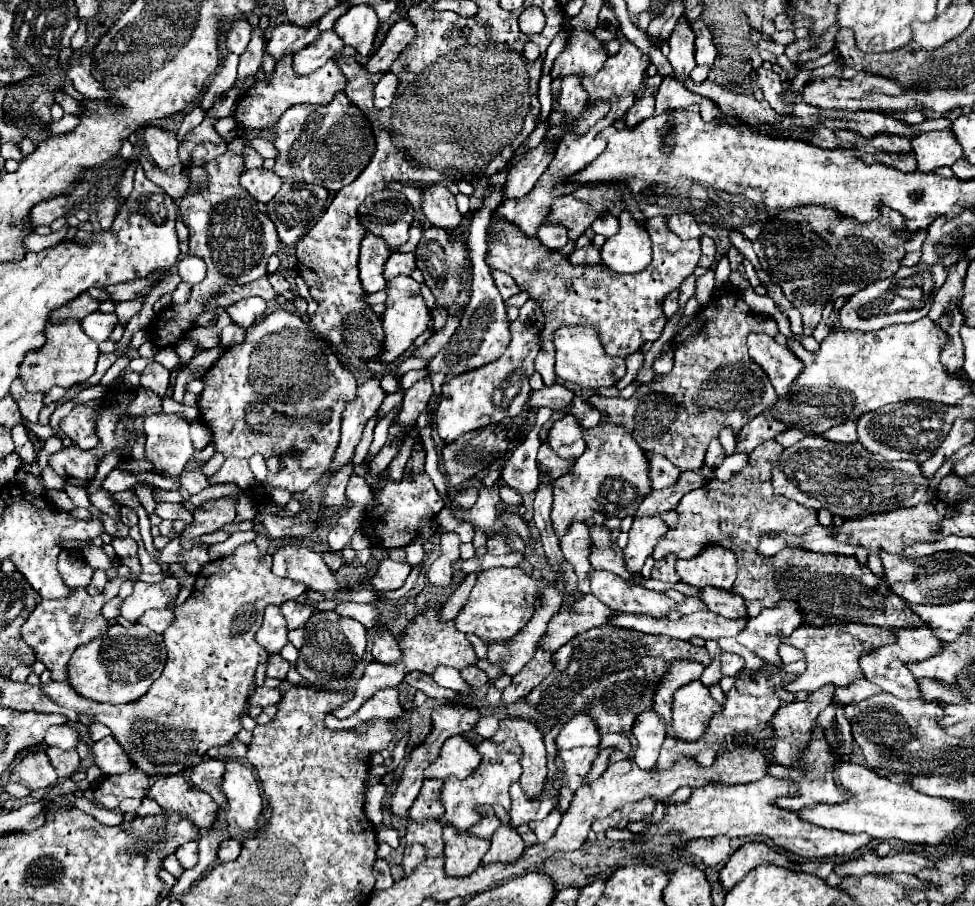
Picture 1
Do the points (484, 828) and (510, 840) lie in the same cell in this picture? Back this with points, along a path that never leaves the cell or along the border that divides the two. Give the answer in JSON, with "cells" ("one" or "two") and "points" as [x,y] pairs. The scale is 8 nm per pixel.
{"cells":"two","points":[[491,840],[492,835],[496,832],[496,829],[499,827],[499,819],[496,817],[496,814],[493,810],[493,804]]}

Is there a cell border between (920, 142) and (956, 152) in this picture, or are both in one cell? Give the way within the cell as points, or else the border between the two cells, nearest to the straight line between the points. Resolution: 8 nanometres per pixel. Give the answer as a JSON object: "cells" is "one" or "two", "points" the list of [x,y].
{"cells":"one","points":[[939,151]]}

